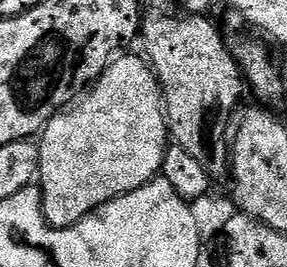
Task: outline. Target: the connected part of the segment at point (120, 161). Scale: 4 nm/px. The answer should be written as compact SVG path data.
M122 54L76 106L58 113L41 132L41 212L53 227L74 227L107 201L158 178L170 143L156 75L144 58Z

